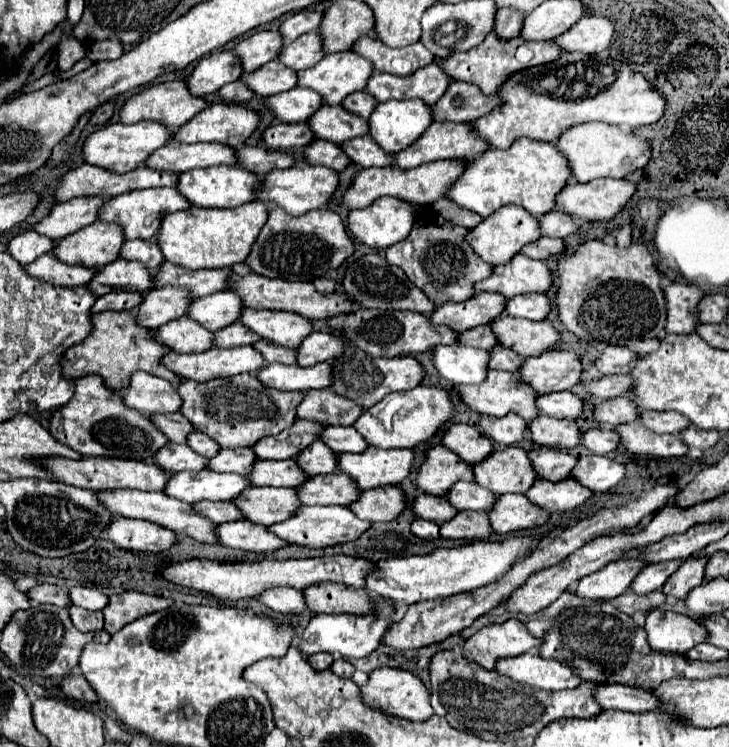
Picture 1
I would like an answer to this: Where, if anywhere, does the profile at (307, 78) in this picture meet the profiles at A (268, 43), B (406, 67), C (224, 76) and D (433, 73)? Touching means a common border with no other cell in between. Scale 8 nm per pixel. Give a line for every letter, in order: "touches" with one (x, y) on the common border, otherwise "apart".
A: apart
B: touches (365, 58)
C: apart
D: touches (367, 80)

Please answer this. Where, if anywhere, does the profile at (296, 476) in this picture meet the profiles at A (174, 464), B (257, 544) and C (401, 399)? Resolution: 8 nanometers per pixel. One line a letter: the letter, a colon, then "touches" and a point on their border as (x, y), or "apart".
A: apart
B: apart
C: apart

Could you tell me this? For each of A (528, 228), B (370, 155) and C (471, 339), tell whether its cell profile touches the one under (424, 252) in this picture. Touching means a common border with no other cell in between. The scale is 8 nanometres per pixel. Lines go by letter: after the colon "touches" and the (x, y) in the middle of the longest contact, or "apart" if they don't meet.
A: touches (475, 251)
B: apart
C: apart

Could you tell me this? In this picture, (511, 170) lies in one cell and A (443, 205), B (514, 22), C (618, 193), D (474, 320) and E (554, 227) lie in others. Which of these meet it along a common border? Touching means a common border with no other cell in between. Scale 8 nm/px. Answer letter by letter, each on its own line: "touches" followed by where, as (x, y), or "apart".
A: touches (464, 207)
B: apart
C: touches (560, 192)
D: apart
E: touches (547, 211)

